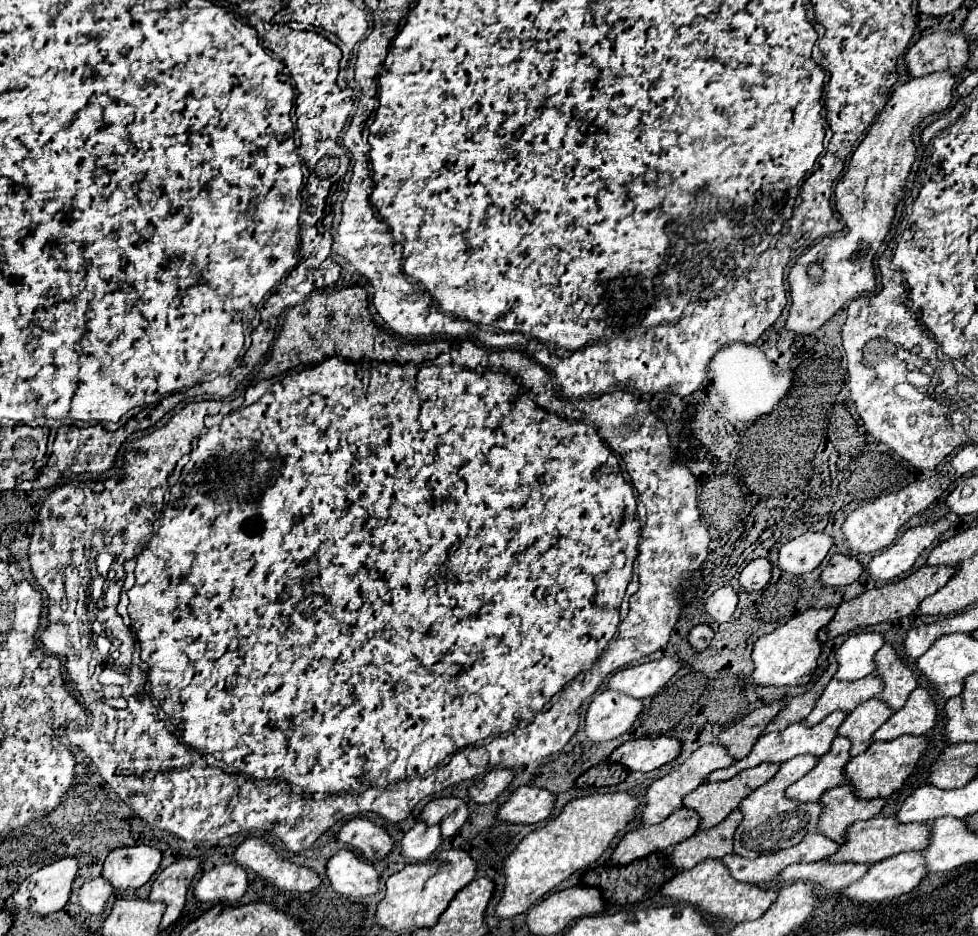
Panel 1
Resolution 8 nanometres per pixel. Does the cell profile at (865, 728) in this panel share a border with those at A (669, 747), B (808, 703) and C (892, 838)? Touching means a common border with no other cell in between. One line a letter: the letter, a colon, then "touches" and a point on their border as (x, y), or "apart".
A: apart
B: apart
C: apart

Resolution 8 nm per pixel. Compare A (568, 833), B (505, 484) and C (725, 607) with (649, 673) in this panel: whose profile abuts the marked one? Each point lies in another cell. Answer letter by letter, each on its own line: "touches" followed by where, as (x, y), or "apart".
A: apart
B: touches (623, 667)
C: apart

